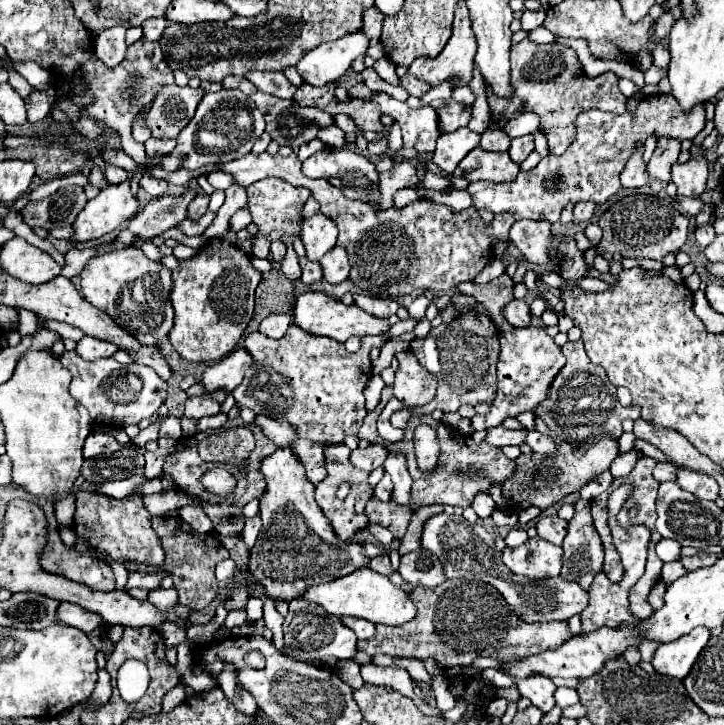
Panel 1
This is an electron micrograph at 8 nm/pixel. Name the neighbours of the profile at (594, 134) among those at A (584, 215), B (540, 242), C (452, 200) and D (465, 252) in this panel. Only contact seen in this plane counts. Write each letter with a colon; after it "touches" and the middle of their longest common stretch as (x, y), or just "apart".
A: touches (587, 200)
B: touches (534, 220)
C: touches (470, 196)
D: touches (507, 212)

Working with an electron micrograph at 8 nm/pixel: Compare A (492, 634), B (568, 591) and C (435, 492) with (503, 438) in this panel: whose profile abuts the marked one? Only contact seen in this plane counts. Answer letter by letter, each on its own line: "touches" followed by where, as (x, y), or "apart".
A: apart
B: apart
C: touches (493, 444)

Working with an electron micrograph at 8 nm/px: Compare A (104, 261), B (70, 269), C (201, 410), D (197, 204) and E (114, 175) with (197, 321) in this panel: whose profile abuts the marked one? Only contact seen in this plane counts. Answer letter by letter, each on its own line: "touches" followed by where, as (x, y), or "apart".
A: touches (171, 304)
B: apart
C: apart
D: apart
E: apart

